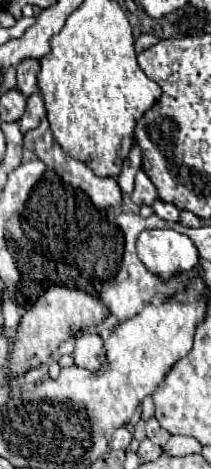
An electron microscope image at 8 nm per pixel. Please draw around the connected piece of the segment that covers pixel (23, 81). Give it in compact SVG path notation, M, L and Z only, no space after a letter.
M26 58L24 62L20 62L20 66L18 66L18 90L24 96L38 92L38 84L36 84L38 70L40 70L40 62L36 58Z

